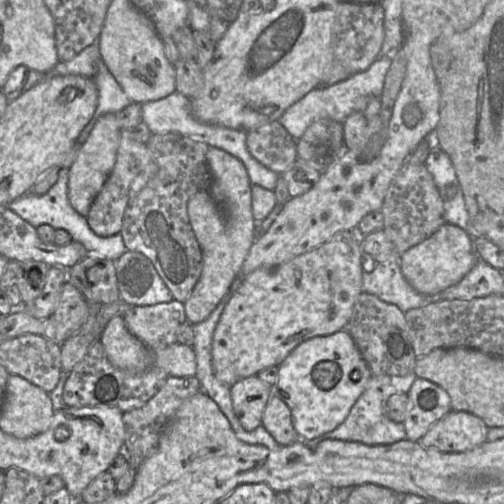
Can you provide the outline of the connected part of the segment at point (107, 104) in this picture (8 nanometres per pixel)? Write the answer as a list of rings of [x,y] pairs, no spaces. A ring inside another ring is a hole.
[[[101,58],[98,60],[97,72],[92,79],[98,89],[98,104],[92,119],[80,132],[76,142],[78,144],[83,144],[87,140],[95,123],[102,115],[120,112],[134,103],[122,90]]]

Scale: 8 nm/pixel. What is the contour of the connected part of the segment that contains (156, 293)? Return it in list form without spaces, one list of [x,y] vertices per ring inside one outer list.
[[[126,250],[114,261],[120,300],[130,307],[168,303],[172,293],[152,263],[141,253]]]

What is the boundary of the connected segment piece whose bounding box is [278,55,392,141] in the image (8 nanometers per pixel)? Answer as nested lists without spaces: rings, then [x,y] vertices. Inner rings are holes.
[[[381,56],[363,72],[351,74],[347,79],[331,86],[319,86],[288,107],[278,122],[298,141],[306,129],[320,119],[343,123],[353,112],[363,113],[372,98],[381,97],[385,76],[391,63],[390,56]]]

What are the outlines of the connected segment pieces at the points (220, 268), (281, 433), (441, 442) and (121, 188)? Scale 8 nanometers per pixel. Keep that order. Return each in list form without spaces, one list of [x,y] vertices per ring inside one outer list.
[[[215,147],[208,148],[206,159],[212,176],[211,185],[208,190],[194,194],[187,205],[189,221],[203,257],[200,278],[184,302],[186,319],[191,325],[206,320],[227,295],[255,242],[252,184],[244,165],[233,155]]]
[[[275,393],[264,409],[262,425],[281,446],[292,444],[299,439],[289,407]]]
[[[451,410],[432,425],[421,438],[421,444],[441,452],[464,452],[487,440],[489,427],[466,411]]]
[[[122,130],[114,168],[95,197],[86,217],[91,230],[100,237],[120,233],[125,210],[130,202],[156,175],[159,167],[146,144],[134,139],[132,130]]]

